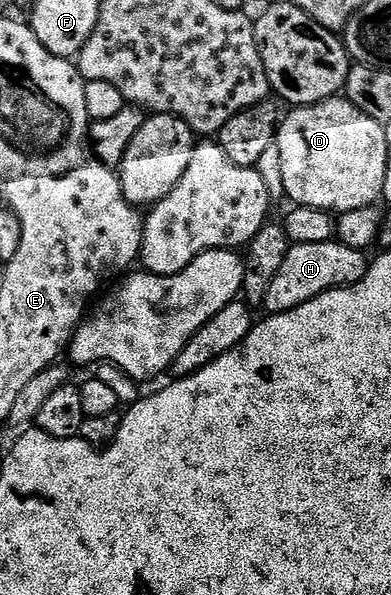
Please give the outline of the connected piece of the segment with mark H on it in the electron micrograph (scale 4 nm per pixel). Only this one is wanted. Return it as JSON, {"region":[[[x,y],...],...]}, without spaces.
{"region":[[[341,242],[329,244],[294,244],[286,255],[286,261],[278,277],[270,283],[268,305],[271,313],[278,314],[301,309],[316,300],[335,292],[337,288],[353,288],[362,283],[367,271],[362,265],[368,262],[365,251],[350,248]]]}

